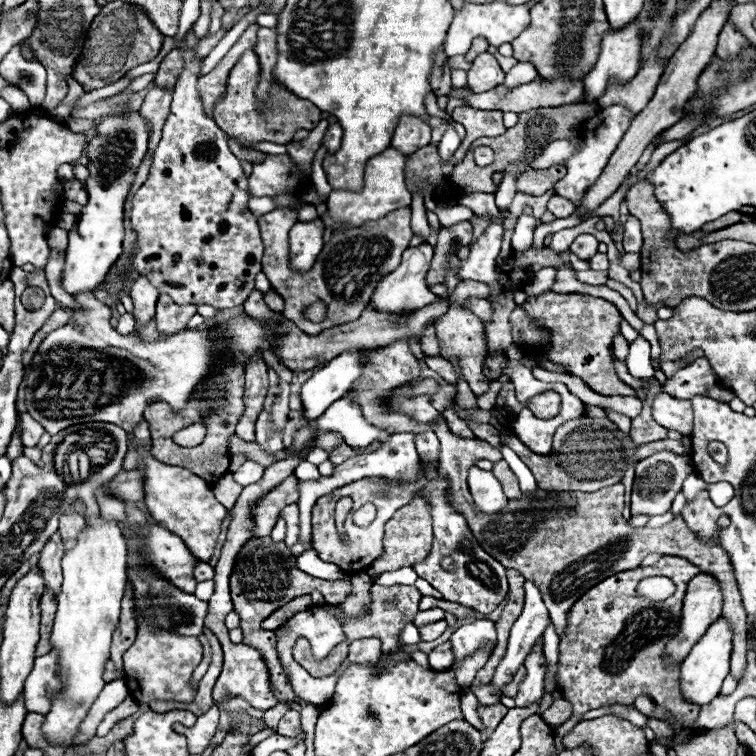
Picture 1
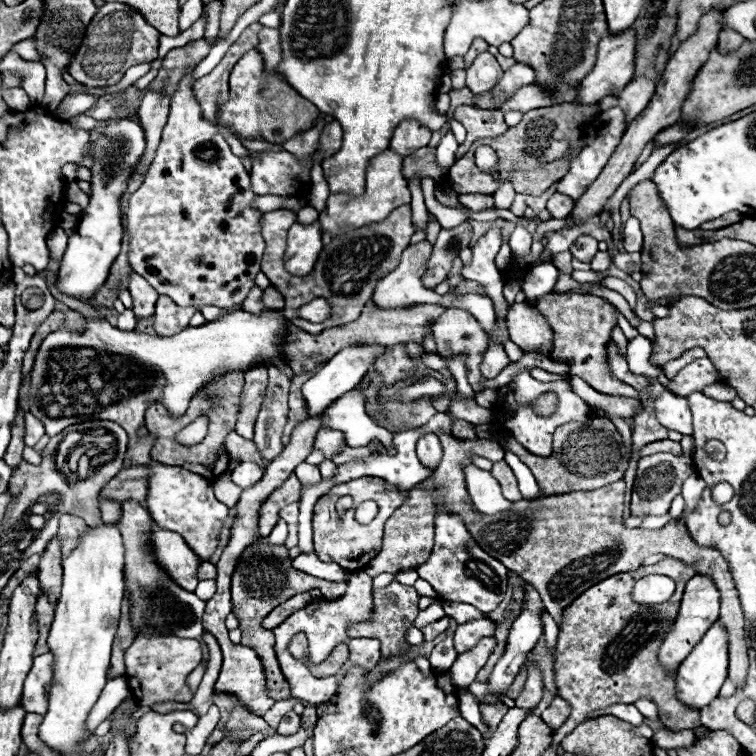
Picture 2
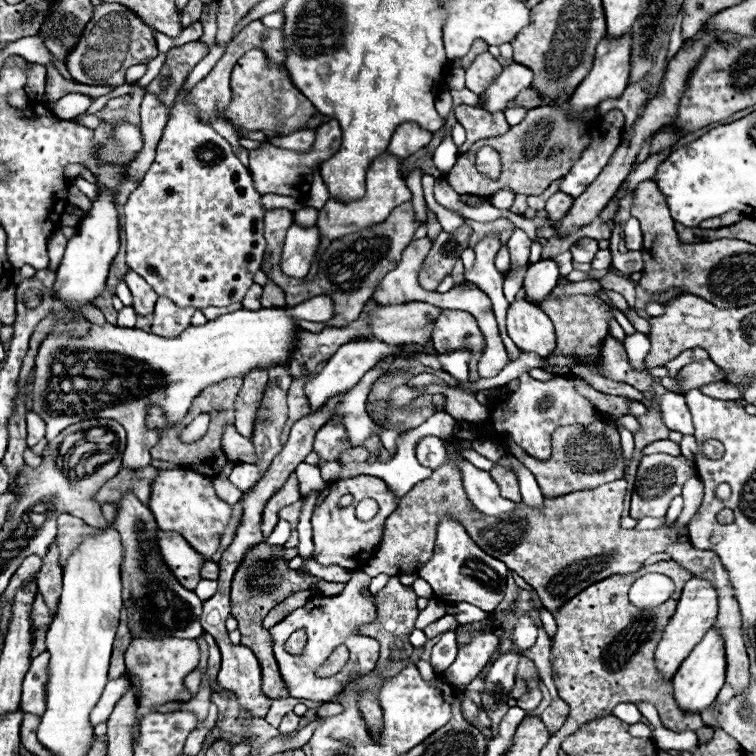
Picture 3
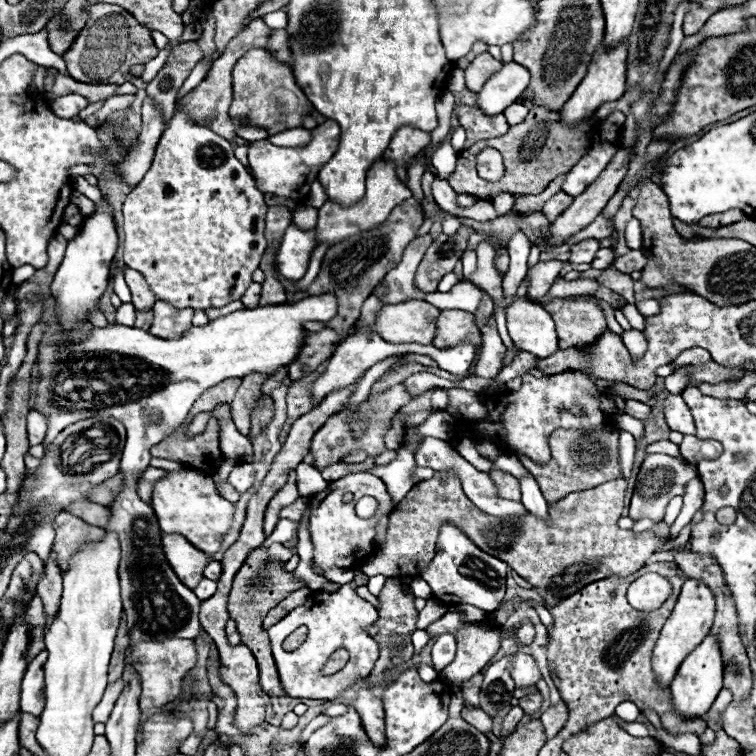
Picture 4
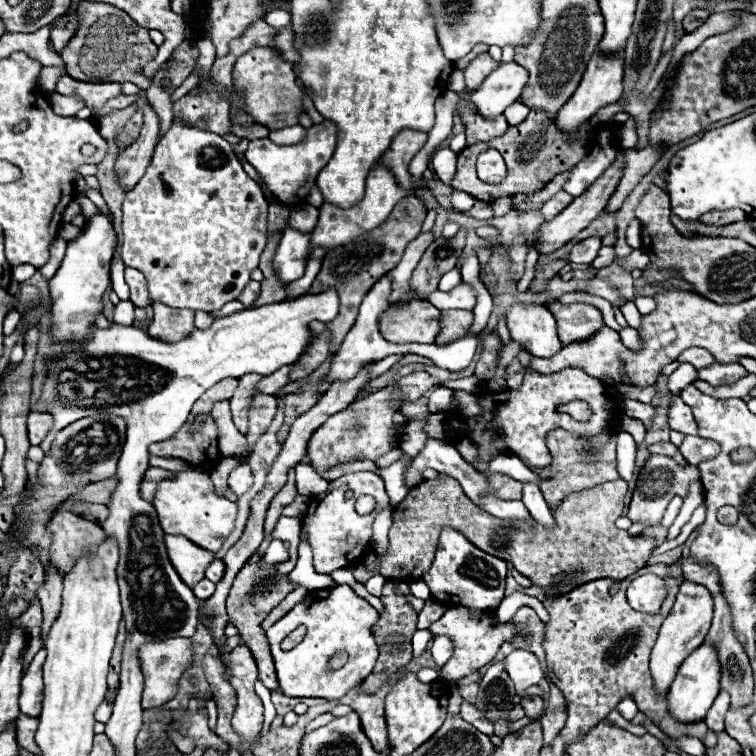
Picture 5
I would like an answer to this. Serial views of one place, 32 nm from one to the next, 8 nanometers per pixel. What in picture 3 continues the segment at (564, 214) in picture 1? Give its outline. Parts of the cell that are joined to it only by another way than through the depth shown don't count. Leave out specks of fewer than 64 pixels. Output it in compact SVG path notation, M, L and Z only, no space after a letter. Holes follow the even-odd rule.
M556 192L554 196L550 196L550 200L546 202L546 212L550 220L560 220L568 214L568 210L572 208L574 198L572 196L564 196L562 192Z

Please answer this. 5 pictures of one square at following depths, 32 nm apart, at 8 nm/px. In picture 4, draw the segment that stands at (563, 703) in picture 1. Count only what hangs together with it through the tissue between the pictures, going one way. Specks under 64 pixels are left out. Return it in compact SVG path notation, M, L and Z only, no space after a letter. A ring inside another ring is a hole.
M558 702L558 704L550 706L550 708L540 716L540 720L542 720L544 728L546 728L546 734L548 734L546 738L556 736L556 732L566 724L566 718L568 718L568 706L566 706L564 702Z

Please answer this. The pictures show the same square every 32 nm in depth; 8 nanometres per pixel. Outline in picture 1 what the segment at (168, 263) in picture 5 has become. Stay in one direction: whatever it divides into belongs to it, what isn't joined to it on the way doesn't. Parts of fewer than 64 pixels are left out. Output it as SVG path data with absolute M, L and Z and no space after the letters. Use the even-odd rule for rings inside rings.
M188 34L186 36L186 42L180 46L182 50L182 58L184 58L184 68L182 68L182 74L178 76L178 82L176 82L176 88L174 88L174 98L172 98L172 110L170 110L170 116L164 124L164 130L162 130L162 140L154 152L154 158L152 158L152 168L150 168L150 176L148 180L142 184L142 188L134 194L132 198L132 212L130 212L130 220L132 220L132 226L134 230L138 232L138 240L134 242L134 252L132 252L132 266L142 274L146 276L162 294L170 294L178 304L194 304L194 306L200 306L200 304L208 304L208 306L214 306L218 310L222 308L232 308L232 306L238 306L238 304L244 304L244 300L250 296L250 292L254 290L254 278L256 274L262 270L260 262L262 262L262 238L260 238L260 228L258 228L258 222L256 218L252 216L250 210L242 212L246 206L248 206L248 192L246 192L246 186L248 186L248 178L242 174L242 164L240 160L230 152L228 148L228 138L226 134L216 126L216 122L204 112L204 106L198 98L198 78L200 78L200 66L202 66L202 60L196 58L196 48L198 48L198 42L200 38L194 36L194 34Z

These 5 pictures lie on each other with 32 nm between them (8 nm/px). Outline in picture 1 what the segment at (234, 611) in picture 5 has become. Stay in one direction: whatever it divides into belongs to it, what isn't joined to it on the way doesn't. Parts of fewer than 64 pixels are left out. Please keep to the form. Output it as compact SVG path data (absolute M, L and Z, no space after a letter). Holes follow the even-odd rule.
M252 536L242 550L236 556L236 564L232 568L232 576L230 576L230 592L232 592L232 602L234 602L234 610L240 614L240 628L244 630L244 644L258 648L264 654L264 660L268 664L270 670L270 684L274 690L274 696L278 700L292 700L298 702L302 706L300 714L302 714L302 728L306 732L306 736L314 734L314 724L318 718L318 706L300 700L300 696L294 694L292 686L290 686L290 678L282 666L282 662L278 660L278 652L276 652L276 636L274 632L262 632L260 624L278 608L282 608L284 604L288 604L290 600L298 598L298 596L306 596L312 592L320 592L324 596L324 600L328 604L342 604L348 594L352 592L352 582L350 578L342 578L342 580L320 580L314 578L302 570L296 568L296 556L290 552L290 548L284 542L274 542L270 536Z

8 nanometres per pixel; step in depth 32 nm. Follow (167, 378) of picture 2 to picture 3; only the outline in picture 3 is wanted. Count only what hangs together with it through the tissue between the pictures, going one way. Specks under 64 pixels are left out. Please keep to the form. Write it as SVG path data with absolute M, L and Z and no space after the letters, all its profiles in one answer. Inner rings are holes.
M314 296L296 308L262 308L258 312L236 310L224 314L216 320L206 322L204 326L190 326L176 338L162 338L156 334L148 334L138 328L120 328L112 324L90 324L86 336L76 338L66 332L50 334L36 356L36 372L32 378L32 412L36 412L46 422L46 438L58 436L64 428L92 418L110 418L124 426L128 434L126 452L122 458L124 468L144 468L150 466L150 448L158 442L160 432L146 428L146 412L150 406L160 406L166 412L166 418L176 424L186 416L192 400L208 388L208 384L216 384L228 376L244 376L250 370L262 368L270 370L274 366L288 362L288 348L292 348L292 340L296 340L296 320L308 322L324 322L330 320L334 312L332 300L326 296Z

